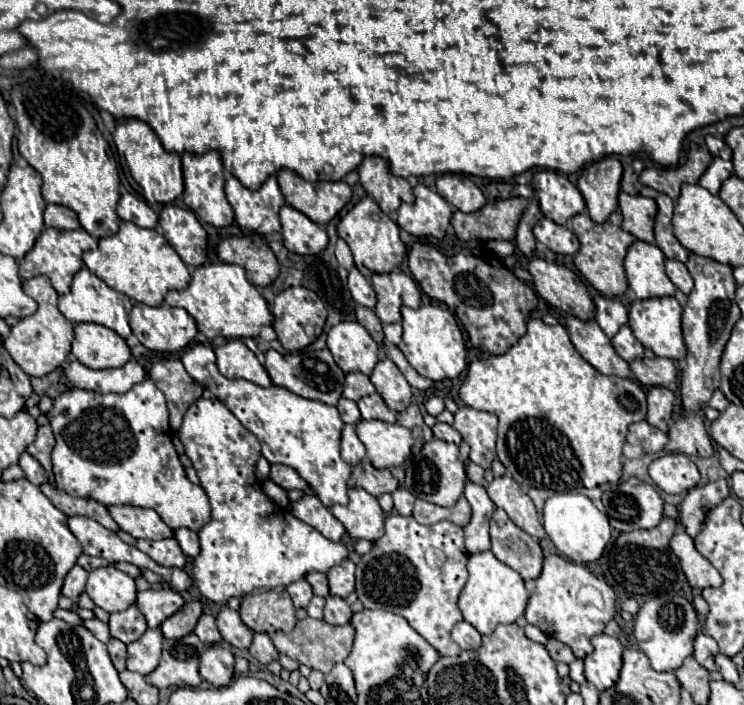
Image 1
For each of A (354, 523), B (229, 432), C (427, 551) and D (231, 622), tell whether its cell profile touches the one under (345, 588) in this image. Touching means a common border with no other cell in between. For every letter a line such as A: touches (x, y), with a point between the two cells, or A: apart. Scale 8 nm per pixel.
A: apart
B: touches (337, 564)
C: touches (354, 577)
D: apart

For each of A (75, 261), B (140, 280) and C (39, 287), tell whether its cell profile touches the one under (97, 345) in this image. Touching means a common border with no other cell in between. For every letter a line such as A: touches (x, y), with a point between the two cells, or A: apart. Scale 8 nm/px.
A: apart
B: apart
C: touches (72, 339)

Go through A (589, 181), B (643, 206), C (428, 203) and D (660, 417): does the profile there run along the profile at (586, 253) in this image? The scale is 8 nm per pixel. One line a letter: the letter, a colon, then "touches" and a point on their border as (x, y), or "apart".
A: touches (593, 220)
B: touches (629, 233)
C: apart
D: apart

